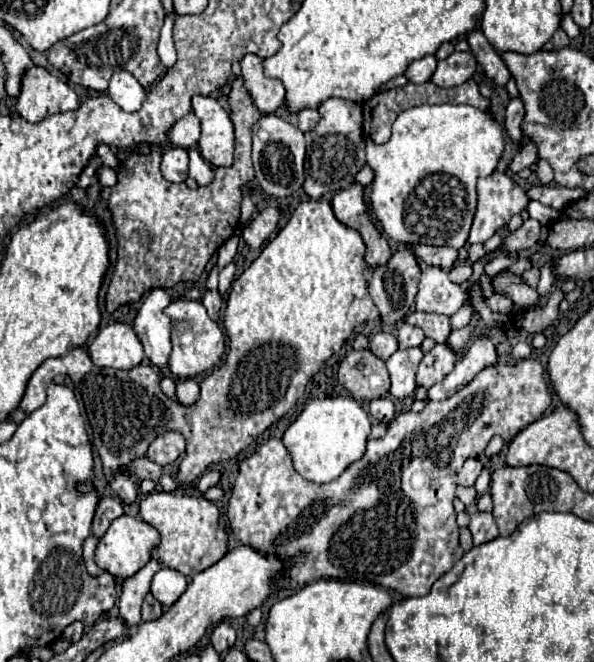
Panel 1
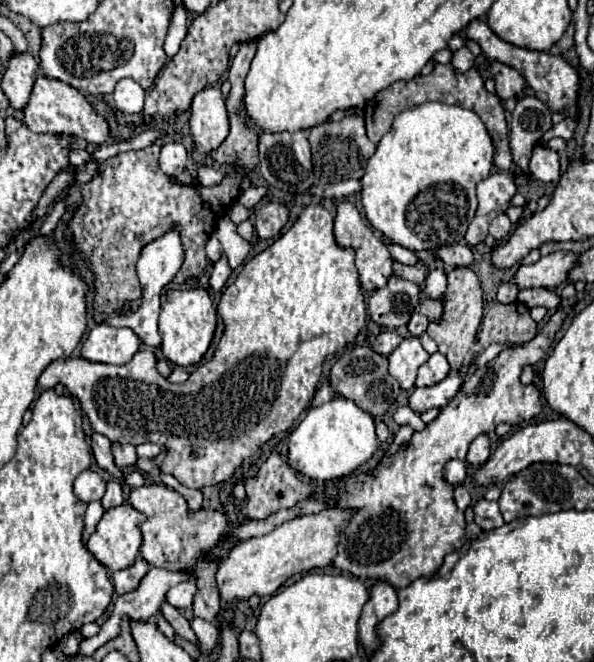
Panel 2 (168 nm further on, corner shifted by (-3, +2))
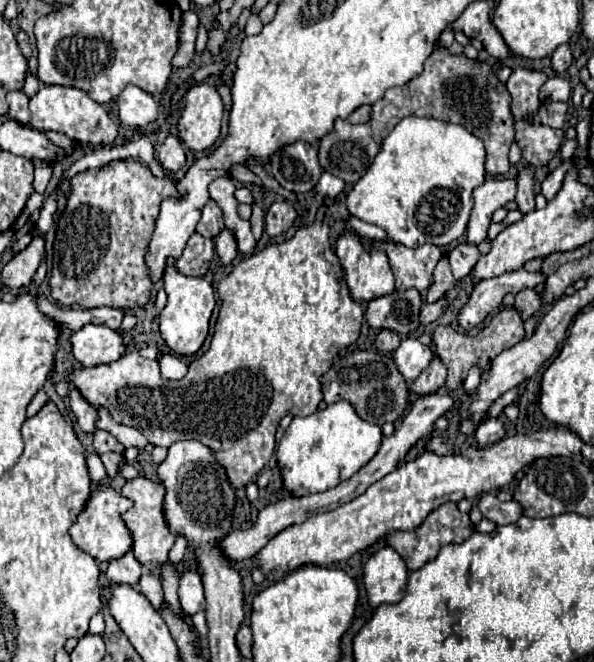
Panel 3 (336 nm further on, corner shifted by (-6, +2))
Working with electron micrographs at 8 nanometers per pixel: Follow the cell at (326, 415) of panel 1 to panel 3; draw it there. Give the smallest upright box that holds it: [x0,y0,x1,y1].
[277,400,381,496]

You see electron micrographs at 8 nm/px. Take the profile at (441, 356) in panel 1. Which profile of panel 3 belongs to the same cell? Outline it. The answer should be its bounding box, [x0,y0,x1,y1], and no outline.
[413,358,447,394]

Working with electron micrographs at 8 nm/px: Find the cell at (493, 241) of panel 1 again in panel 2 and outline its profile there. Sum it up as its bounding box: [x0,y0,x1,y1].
[489,212,512,241]

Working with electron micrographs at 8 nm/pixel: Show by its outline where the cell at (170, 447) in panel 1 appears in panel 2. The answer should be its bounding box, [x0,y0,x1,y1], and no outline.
[136,442,166,458]

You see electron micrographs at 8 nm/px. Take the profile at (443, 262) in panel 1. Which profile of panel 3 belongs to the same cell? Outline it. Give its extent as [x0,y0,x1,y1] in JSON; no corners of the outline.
[449,244,479,280]

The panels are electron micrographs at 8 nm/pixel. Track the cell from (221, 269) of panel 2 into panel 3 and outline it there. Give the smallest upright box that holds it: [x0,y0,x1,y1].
[215,230,237,266]

